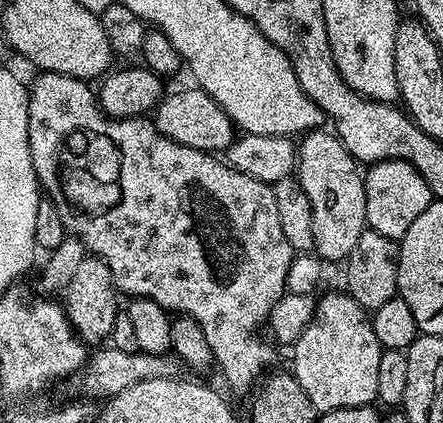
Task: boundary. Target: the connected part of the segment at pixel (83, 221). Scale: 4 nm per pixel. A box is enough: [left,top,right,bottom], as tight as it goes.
[27,72,293,392]

